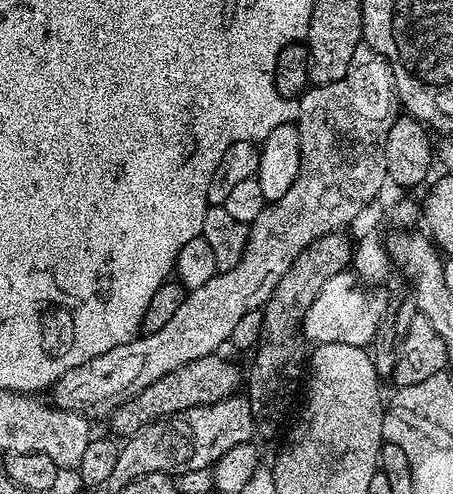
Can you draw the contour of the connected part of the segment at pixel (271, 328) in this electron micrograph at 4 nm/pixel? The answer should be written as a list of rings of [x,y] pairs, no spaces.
[[[342,233],[325,235],[317,239],[311,247],[302,250],[288,269],[288,273],[280,277],[280,285],[276,285],[266,303],[262,317],[264,338],[253,352],[254,364],[251,365],[250,371],[248,367],[248,398],[253,430],[259,436],[272,434],[274,427],[285,421],[286,414],[294,403],[294,394],[297,391],[299,394],[300,384],[304,379],[304,360],[308,355],[308,351],[302,348],[302,319],[308,313],[312,301],[316,301],[320,289],[324,289],[326,282],[351,266],[352,243],[344,236]]]

